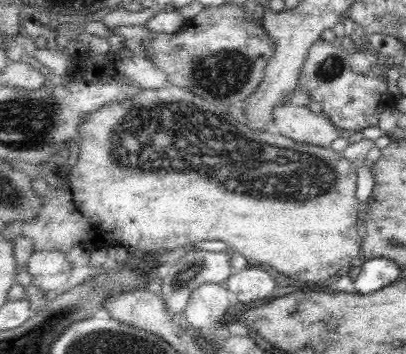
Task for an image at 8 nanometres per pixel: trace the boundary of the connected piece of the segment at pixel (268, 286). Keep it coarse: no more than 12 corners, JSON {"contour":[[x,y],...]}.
{"contour":[[251,266],[224,283],[239,302],[249,305],[277,289],[267,271]]}

